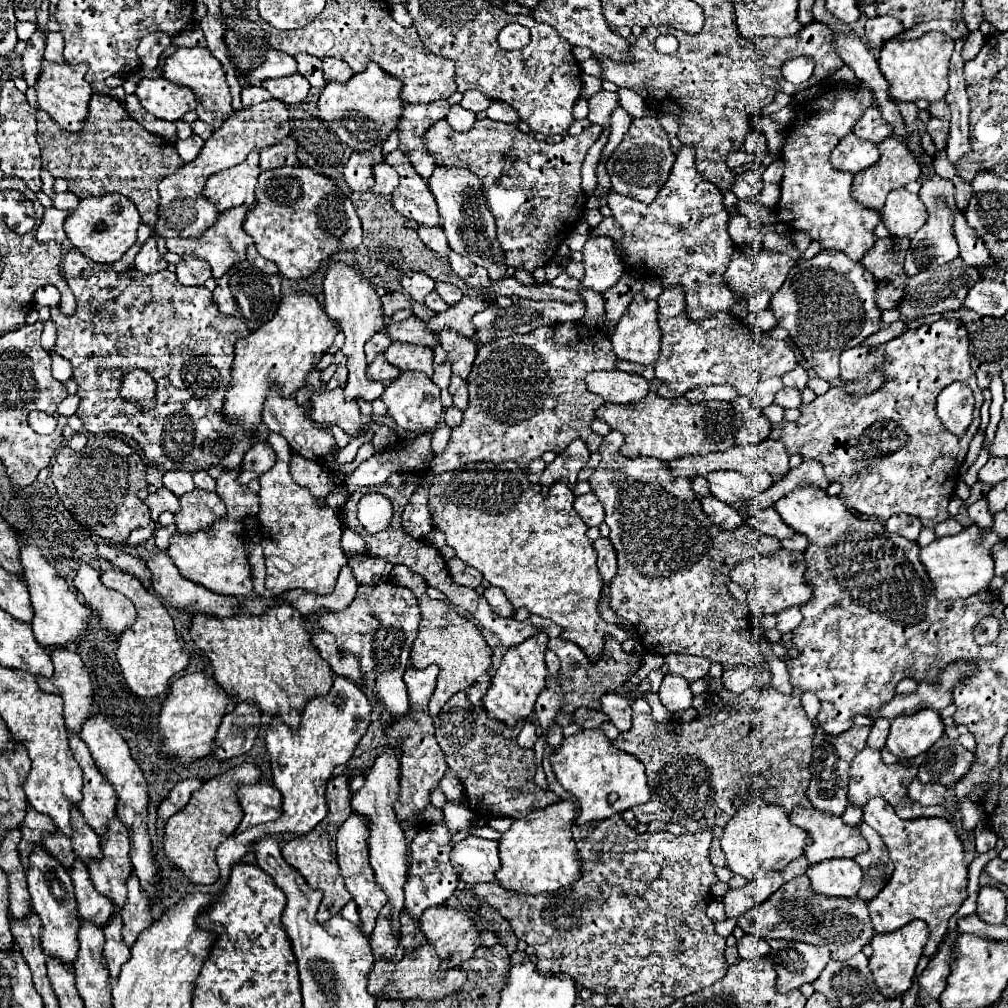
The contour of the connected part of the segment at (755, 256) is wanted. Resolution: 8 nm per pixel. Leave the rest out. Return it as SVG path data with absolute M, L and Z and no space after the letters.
M752 244L736 246L734 254L730 258L730 264L726 268L724 282L732 292L736 292L742 298L750 298L750 296L754 296L754 294L758 294L762 290L768 290L768 292L774 294L784 284L786 274L794 264L796 264L796 260L790 258L788 254L770 252L770 250L764 250L760 246L752 246Z

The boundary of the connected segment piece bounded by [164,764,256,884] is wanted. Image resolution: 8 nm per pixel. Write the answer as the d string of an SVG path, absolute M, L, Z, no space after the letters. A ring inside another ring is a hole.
M242 764L232 768L228 774L220 774L210 778L196 790L188 802L188 806L174 814L166 822L164 832L164 850L166 856L184 872L184 876L194 884L214 884L220 878L220 870L216 864L216 848L238 828L244 812L238 802L238 786L240 784L254 784L256 782L256 768L254 764ZM234 772L242 772L240 780L234 780Z

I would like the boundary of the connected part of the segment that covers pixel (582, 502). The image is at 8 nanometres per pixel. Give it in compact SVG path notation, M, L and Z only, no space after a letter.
M592 492L576 496L574 510L584 520L586 526L600 526L604 522L604 508L602 508L600 500Z

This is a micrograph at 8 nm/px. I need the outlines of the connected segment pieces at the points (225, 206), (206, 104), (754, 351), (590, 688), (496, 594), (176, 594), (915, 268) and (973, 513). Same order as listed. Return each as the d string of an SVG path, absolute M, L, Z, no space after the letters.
M254 150L246 156L246 160L234 168L224 172L212 174L202 190L202 196L210 200L218 212L236 208L236 206L250 206L254 204L254 188L260 176L258 166L260 152Z
M176 48L168 58L166 58L166 68L164 68L164 78L168 78L174 84L188 86L194 94L198 104L202 104L202 110L206 110L215 116L216 120L223 121L232 114L230 106L230 90L226 82L226 74L222 70L222 64L210 54L208 48Z
M680 286L666 288L656 302L660 306L658 322L662 328L662 348L654 370L656 378L662 382L658 388L658 396L662 398L680 398L696 386L730 384L738 394L750 398L752 406L766 408L774 402L778 390L784 388L782 374L798 364L798 358L786 340L774 340L768 334L762 334L760 344L754 338L754 330L728 312L718 312L702 322L690 320Z
M610 635L605 636L605 650L602 656L598 656L596 660L590 660L578 644L574 642L566 642L562 638L556 638L550 642L550 650L560 658L560 670L558 670L558 678L560 678L560 686L566 692L564 698L564 706L562 712L574 712L582 706L590 706L590 708L600 708L600 698L606 692L616 692L620 686L624 686L628 682L628 678L640 670L642 660L634 654L634 652L624 652L622 650L622 642L618 642L616 638Z
M494 586L486 588L484 598L488 600L488 604L490 604L490 608L492 608L492 612L494 612L494 614L504 616L504 618L512 618L512 616L514 616L514 612L516 612L516 610L514 610L514 606L510 606L508 598L502 594L502 590L500 590L500 588L494 588Z
M158 552L154 554L148 562L146 562L150 574L152 574L152 586L156 590L156 594L160 598L164 598L170 606L178 608L178 610L186 610L186 612L204 612L204 614L212 614L212 616L218 616L218 618L226 618L226 616L232 616L234 614L234 604L236 604L236 598L234 596L222 596L222 594L214 594L186 578L182 578L182 574L178 572L178 568L172 564L170 556L166 552Z
M922 174L922 180L924 182L922 182L920 198L926 204L930 216L928 216L926 224L910 240L910 250L906 252L906 262L904 262L904 270L908 276L914 276L922 270L928 270L932 264L940 266L940 264L946 264L946 262L958 258L958 244L956 244L954 234L952 234L952 222L954 222L952 212L956 210L954 186L950 180L944 180L938 174L934 178L928 178L928 174Z
M982 498L982 500L978 500L976 504L972 504L970 508L968 508L968 514L970 514L970 518L974 520L974 524L978 526L978 528L984 528L984 530L990 530L990 526L992 526L992 514L990 514L990 510L988 510L988 504L986 504L986 500Z

